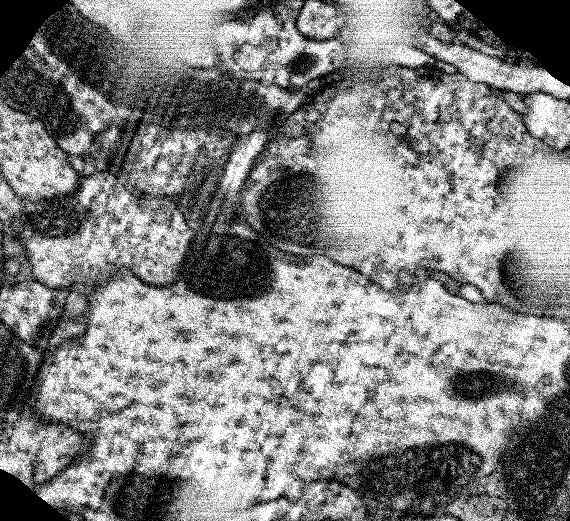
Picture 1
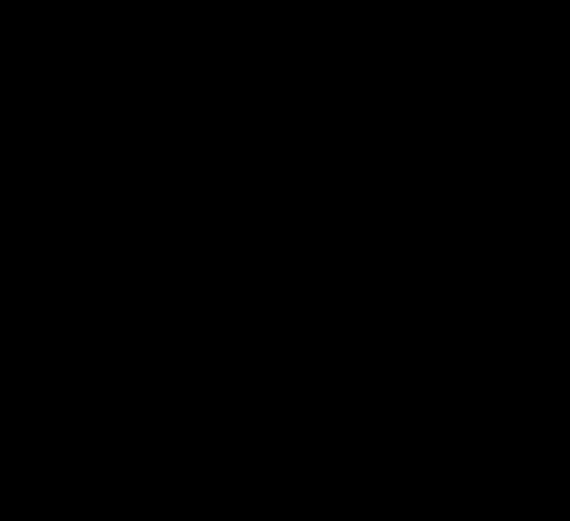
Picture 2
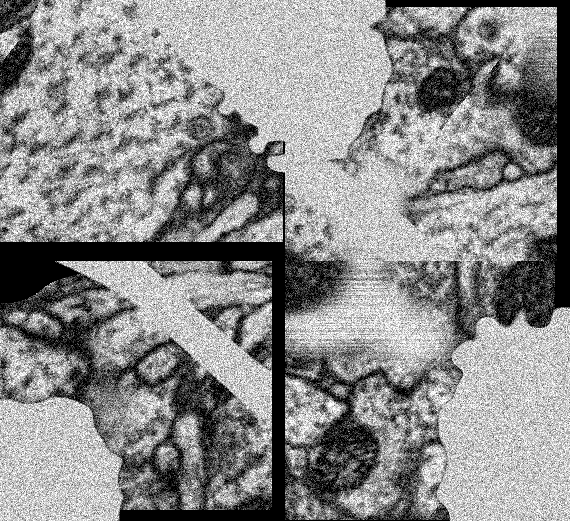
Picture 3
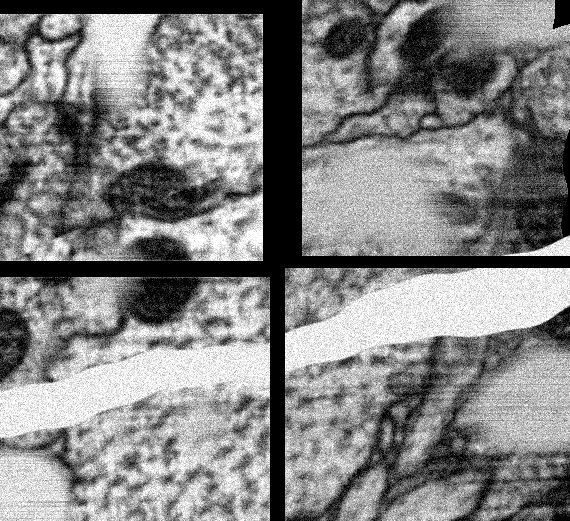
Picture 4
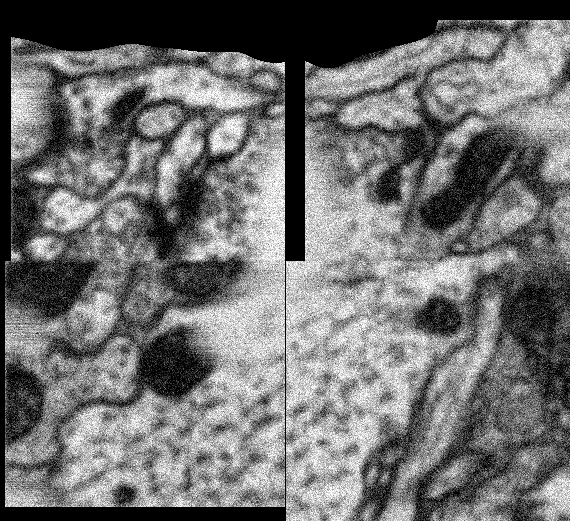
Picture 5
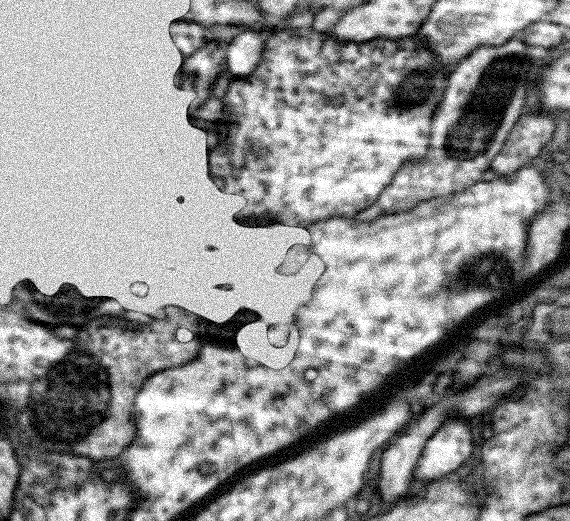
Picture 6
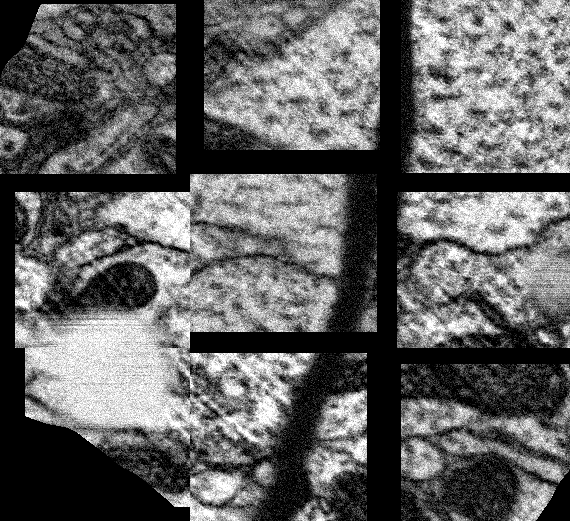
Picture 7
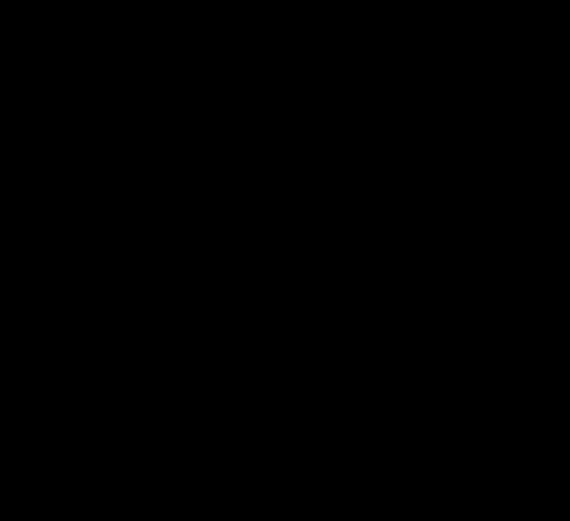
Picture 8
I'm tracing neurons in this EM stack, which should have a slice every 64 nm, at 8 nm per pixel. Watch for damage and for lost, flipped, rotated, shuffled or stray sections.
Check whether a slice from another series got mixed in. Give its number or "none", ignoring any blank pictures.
none

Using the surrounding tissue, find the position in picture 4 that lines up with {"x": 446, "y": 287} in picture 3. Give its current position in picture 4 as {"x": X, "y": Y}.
{"x": 61, "y": 177}

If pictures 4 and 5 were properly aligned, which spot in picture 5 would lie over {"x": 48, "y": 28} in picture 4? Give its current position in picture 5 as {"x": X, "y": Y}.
{"x": 144, "y": 127}

